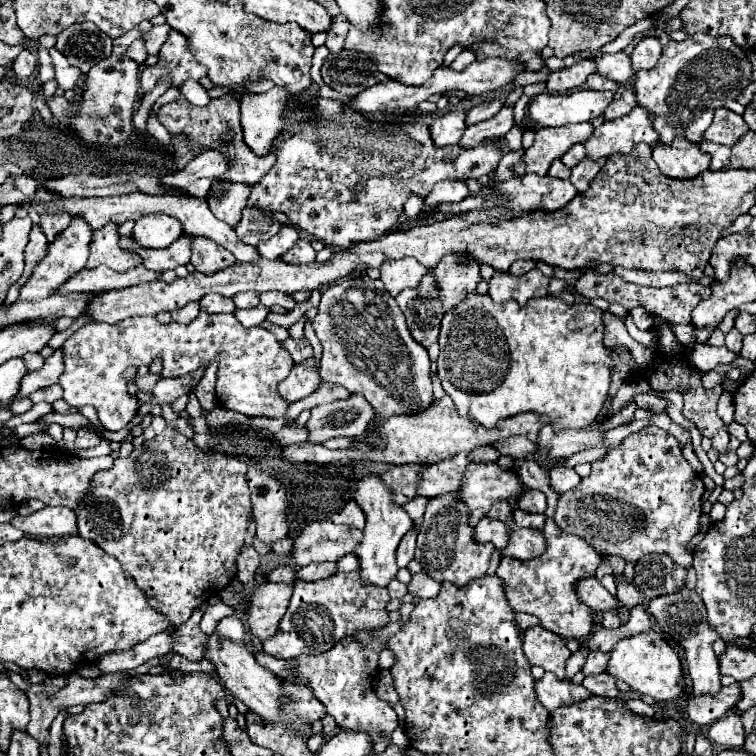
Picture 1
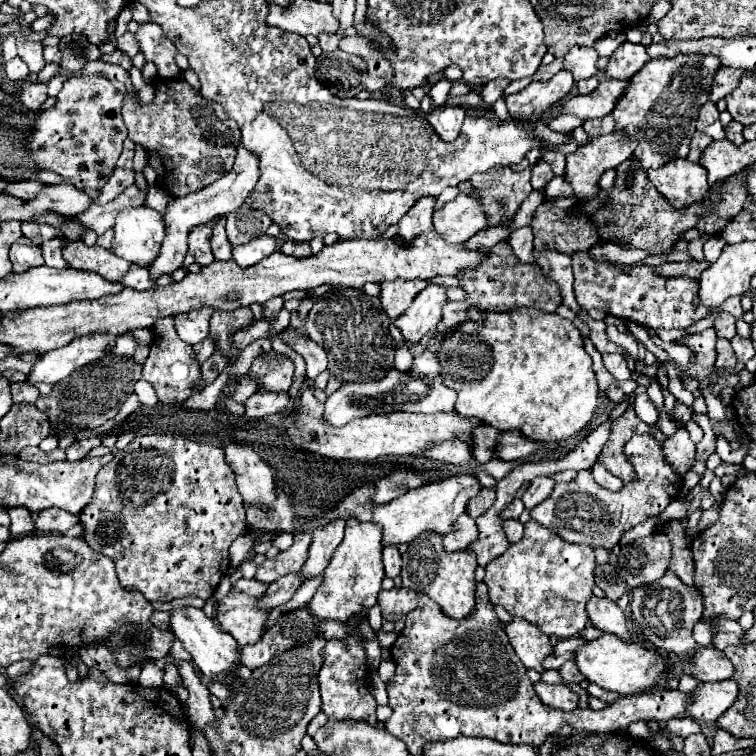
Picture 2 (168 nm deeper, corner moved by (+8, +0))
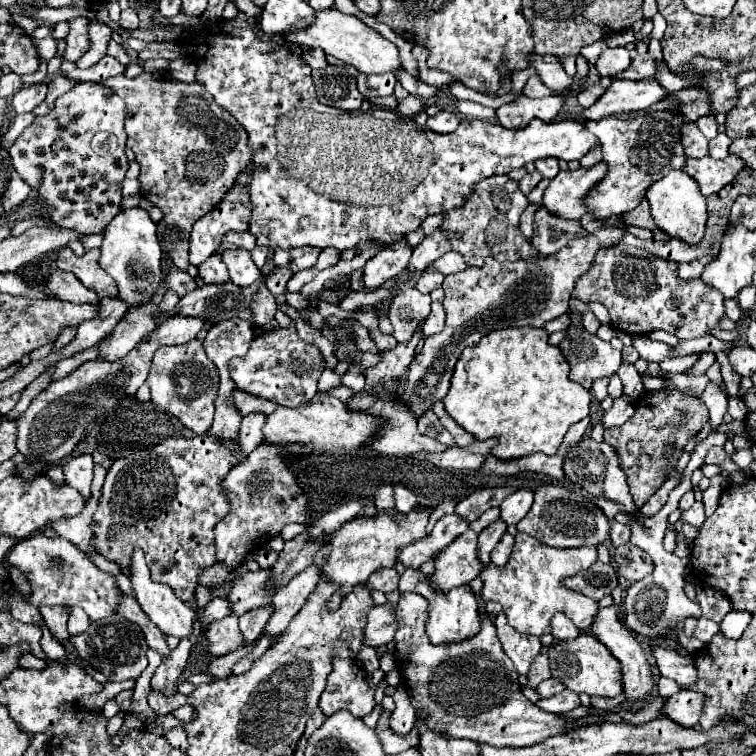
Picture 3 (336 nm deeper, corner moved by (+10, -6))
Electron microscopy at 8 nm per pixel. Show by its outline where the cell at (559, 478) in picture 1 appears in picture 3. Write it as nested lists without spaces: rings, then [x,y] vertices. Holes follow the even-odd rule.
[[[520,488],[510,498],[506,498],[502,502],[500,518],[506,524],[518,524],[528,514],[528,510],[532,508],[532,504],[534,504],[534,492],[526,490],[526,488]]]

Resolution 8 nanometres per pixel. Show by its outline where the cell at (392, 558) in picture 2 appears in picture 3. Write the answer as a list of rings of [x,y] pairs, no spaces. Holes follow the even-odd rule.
[[[382,568],[376,570],[370,578],[368,578],[368,586],[370,590],[382,590],[382,592],[392,592],[398,588],[398,572],[394,568]]]

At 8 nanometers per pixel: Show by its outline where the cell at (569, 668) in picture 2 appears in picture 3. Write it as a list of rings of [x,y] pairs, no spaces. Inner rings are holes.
[[[548,678],[548,680],[542,682],[536,690],[538,690],[538,694],[540,694],[542,698],[548,698],[548,696],[554,696],[554,694],[566,690],[566,686],[564,686],[562,682],[556,682],[556,678]]]

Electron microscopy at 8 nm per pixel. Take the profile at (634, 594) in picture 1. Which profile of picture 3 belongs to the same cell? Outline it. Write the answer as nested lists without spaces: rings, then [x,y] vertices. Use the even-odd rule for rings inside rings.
[[[598,560],[588,570],[584,570],[582,574],[566,578],[566,586],[582,592],[588,598],[602,600],[604,596],[612,594],[612,590],[618,586],[616,568],[612,564],[604,564]]]

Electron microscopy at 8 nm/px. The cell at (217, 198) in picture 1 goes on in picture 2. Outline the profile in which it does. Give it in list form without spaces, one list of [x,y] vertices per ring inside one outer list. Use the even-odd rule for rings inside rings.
[[[218,218],[218,220],[216,220],[214,234],[212,234],[212,240],[210,240],[214,260],[230,260],[230,258],[232,258],[232,244],[230,244],[228,238],[226,238],[224,222],[226,222],[226,218]]]

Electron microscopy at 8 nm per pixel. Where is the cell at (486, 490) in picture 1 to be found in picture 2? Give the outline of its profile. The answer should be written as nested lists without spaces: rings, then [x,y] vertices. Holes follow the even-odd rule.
[[[452,476],[442,482],[412,488],[406,494],[398,496],[396,500],[376,506],[376,512],[372,514],[372,522],[382,528],[382,546],[410,544],[422,532],[446,534],[452,532],[454,520],[462,512],[466,512],[468,500],[478,492],[480,492],[480,484],[474,476]]]

